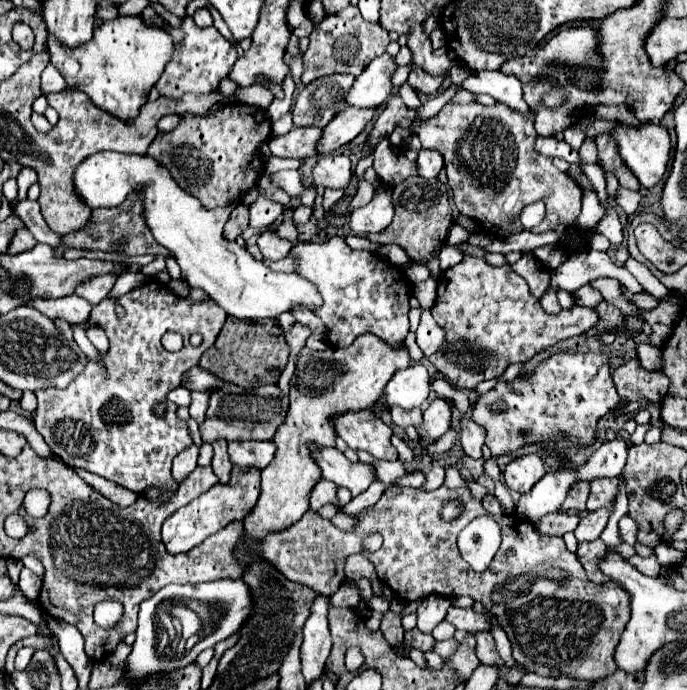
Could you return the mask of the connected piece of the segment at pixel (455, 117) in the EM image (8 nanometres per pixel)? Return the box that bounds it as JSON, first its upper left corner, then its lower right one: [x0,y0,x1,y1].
[415,102,581,238]

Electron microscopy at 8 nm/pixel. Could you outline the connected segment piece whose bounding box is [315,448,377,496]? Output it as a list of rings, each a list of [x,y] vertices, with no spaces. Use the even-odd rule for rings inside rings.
[[[325,448],[315,452],[315,460],[321,468],[321,476],[351,490],[353,496],[359,496],[369,488],[369,484],[377,478],[375,466],[367,462],[349,462],[341,450]]]

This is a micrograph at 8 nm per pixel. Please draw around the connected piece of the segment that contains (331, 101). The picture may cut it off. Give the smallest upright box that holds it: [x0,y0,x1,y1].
[293,76,353,128]

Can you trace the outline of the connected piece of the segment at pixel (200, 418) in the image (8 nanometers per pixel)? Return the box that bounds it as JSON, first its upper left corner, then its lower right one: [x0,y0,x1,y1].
[189,391,209,424]

